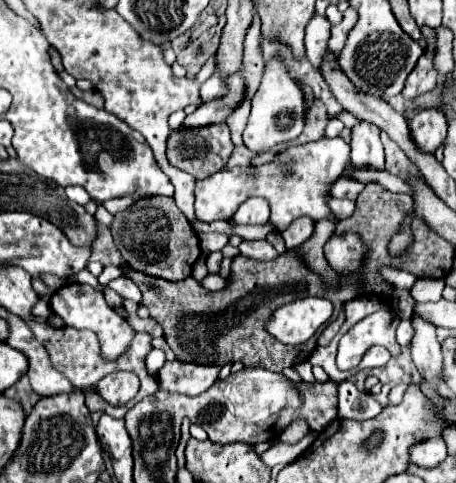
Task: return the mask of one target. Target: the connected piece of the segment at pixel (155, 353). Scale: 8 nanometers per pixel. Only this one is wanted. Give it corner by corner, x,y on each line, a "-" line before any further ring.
151,350
151,354
147,356
147,372
149,372
149,376
153,376
153,378
157,378
157,370
161,370
161,366
165,364
165,354
163,354
163,350

